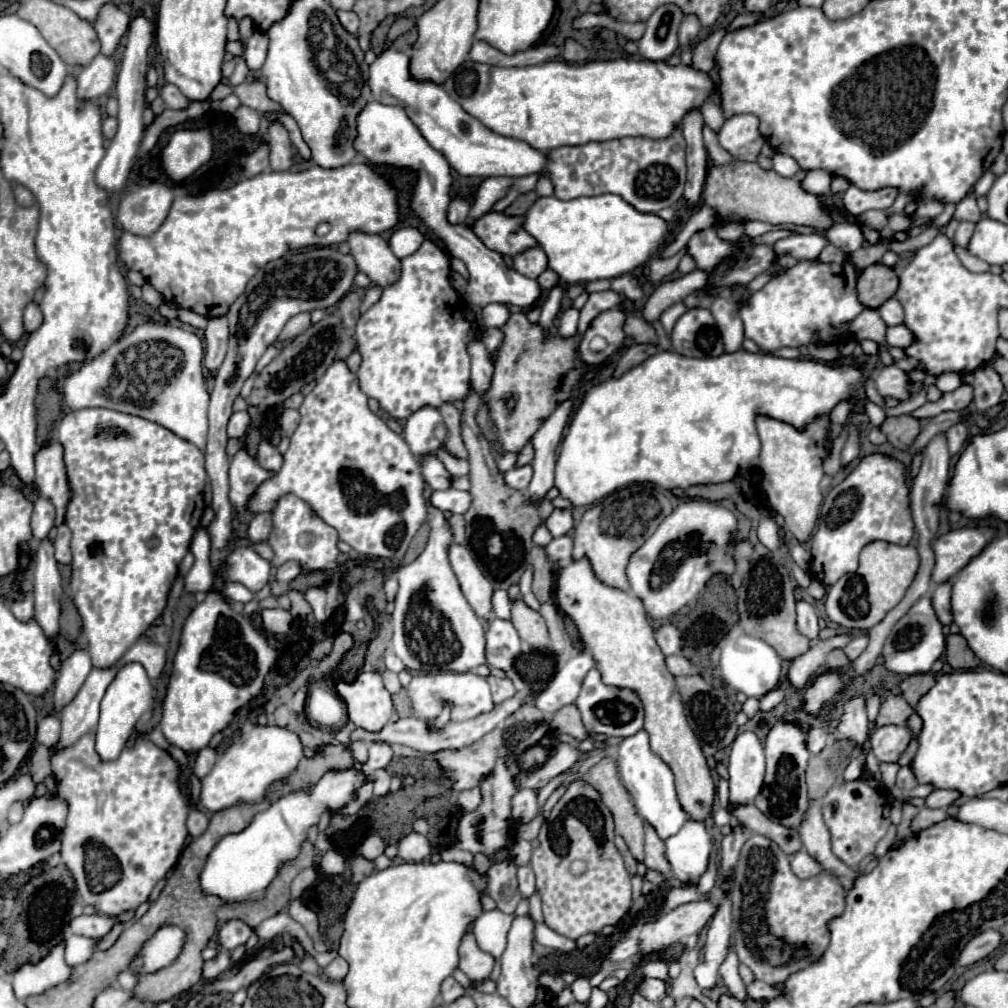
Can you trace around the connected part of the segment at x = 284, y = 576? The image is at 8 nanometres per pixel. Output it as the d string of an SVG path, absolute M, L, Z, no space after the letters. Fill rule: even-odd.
M287 561L287 563L283 563L281 567L277 567L277 571L275 571L275 579L279 581L279 583L291 583L297 575L301 573L301 567L295 563L295 561Z

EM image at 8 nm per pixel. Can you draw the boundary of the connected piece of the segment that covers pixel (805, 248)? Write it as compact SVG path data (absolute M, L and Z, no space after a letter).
M799 233L799 235L791 235L785 239L779 239L773 245L773 253L777 257L781 255L791 255L795 259L815 259L821 249L825 247L825 237L817 235L817 233Z

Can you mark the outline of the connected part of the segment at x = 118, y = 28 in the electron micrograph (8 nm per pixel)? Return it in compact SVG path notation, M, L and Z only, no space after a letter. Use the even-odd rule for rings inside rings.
M113 3L105 5L105 9L101 9L99 19L95 21L95 31L99 35L101 53L105 57L113 57L115 55L119 39L129 29L129 23L131 23L131 15L121 11Z

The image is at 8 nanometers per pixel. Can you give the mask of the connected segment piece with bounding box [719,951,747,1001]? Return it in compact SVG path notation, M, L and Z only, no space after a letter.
M731 951L731 953L725 957L725 961L721 963L721 967L719 967L719 977L721 977L721 981L727 985L729 993L733 993L739 1001L745 1001L745 999L747 999L747 987L745 987L745 983L743 983L741 977L739 977L737 965L739 965L739 959L737 959L737 955Z

